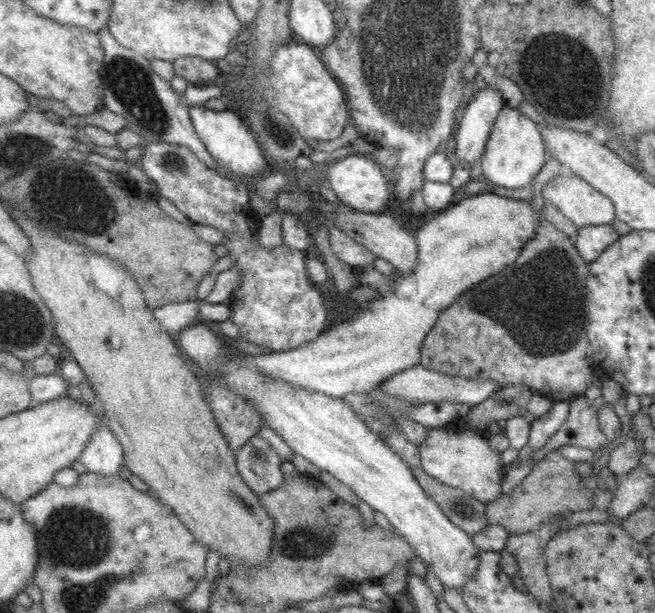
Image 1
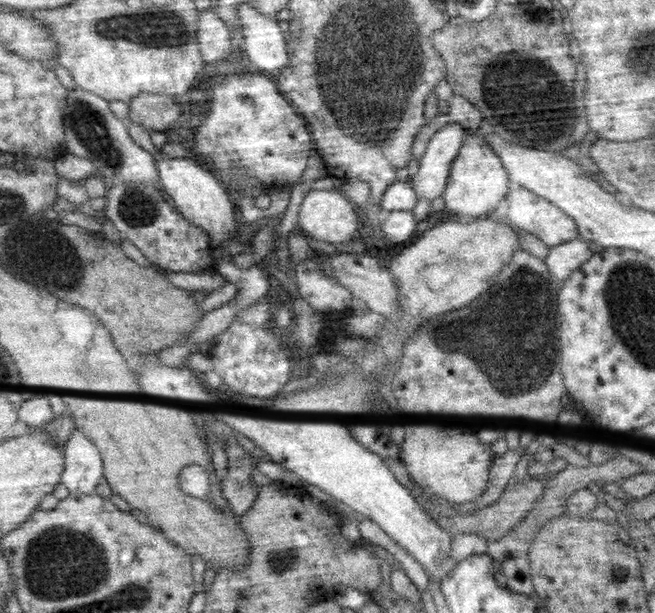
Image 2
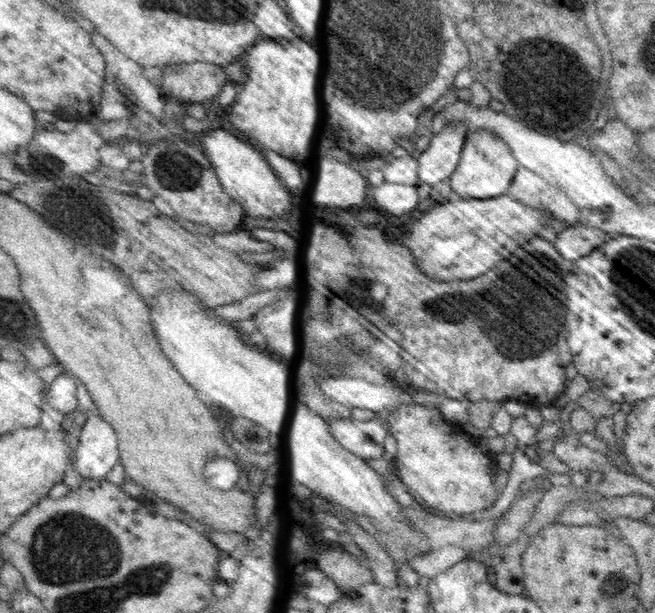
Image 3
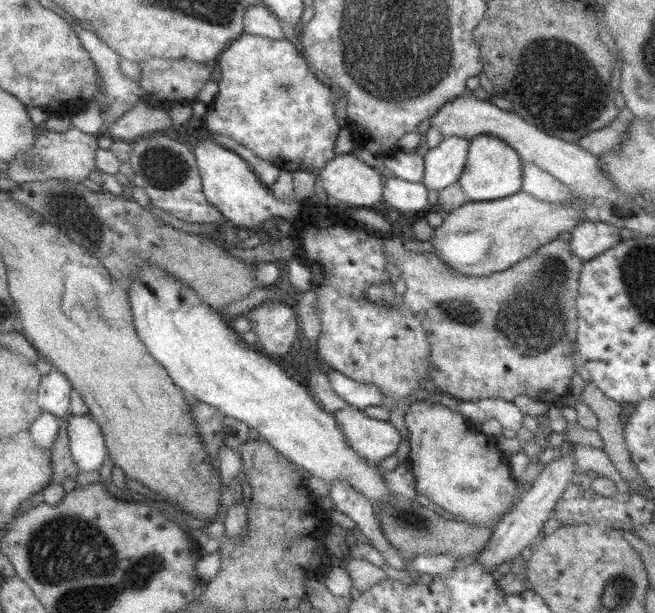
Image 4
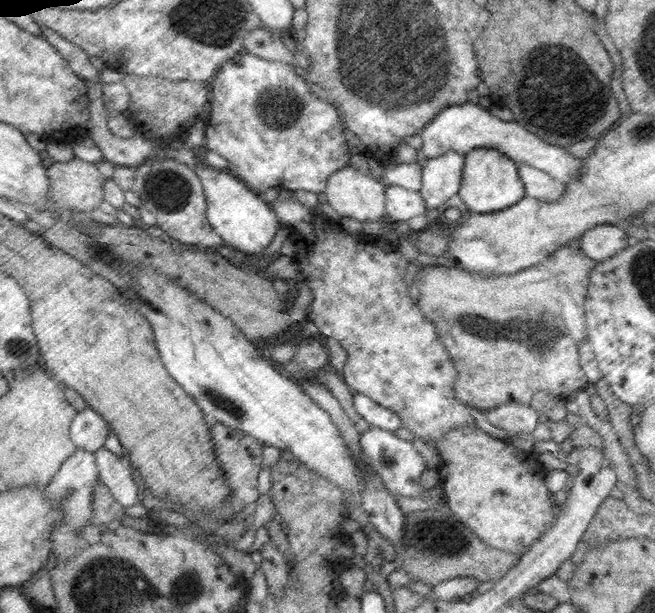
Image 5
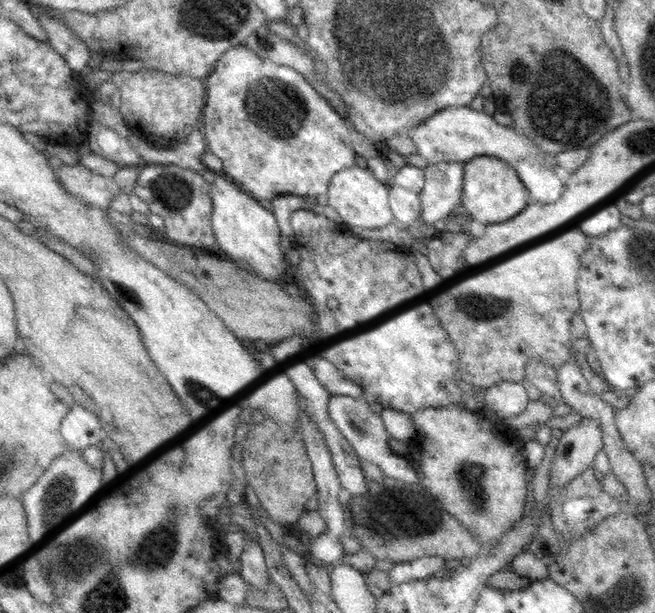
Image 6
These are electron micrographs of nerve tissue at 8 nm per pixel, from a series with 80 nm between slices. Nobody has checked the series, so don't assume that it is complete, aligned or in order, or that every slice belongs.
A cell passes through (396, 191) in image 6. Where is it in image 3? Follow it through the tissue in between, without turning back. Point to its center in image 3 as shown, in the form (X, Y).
(398, 198)

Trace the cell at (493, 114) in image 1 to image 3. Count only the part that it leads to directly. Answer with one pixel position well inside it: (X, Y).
(437, 162)

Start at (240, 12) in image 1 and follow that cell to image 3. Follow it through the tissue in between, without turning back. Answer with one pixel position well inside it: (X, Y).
(272, 19)

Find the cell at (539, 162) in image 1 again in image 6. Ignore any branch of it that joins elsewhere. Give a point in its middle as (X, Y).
(491, 192)

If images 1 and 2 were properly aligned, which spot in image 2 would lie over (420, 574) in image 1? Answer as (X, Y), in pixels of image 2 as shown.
(409, 582)

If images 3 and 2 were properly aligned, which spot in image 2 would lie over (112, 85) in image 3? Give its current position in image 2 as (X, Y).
(75, 117)

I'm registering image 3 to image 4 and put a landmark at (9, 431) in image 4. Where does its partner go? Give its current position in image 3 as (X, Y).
(16, 431)

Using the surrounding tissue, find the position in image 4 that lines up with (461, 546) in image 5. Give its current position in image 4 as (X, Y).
(423, 526)

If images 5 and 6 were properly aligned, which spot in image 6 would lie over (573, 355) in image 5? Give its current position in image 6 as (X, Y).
(564, 336)

